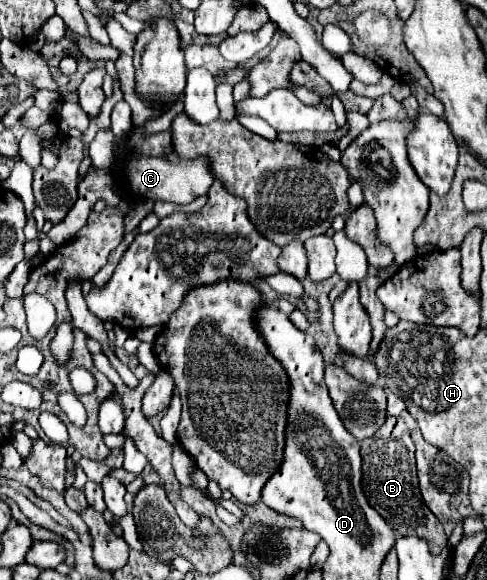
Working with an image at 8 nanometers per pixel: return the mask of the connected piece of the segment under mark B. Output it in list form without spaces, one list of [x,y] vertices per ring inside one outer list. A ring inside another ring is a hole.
[[[385,415],[385,423],[375,431],[373,437],[361,441],[361,485],[369,505],[401,535],[415,535],[429,543],[431,555],[439,555],[447,547],[447,535],[441,521],[427,509],[417,485],[415,471],[415,447],[409,435],[409,429],[401,417]]]

